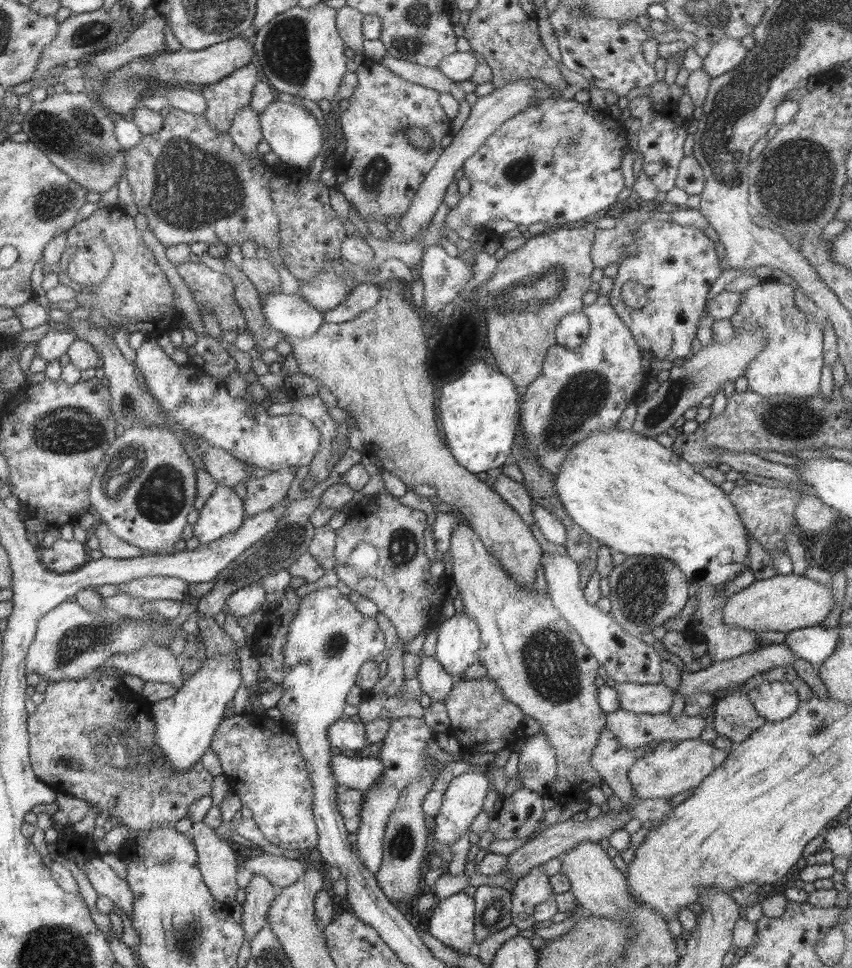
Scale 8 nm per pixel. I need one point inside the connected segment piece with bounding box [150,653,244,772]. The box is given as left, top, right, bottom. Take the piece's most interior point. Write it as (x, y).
(185, 724)

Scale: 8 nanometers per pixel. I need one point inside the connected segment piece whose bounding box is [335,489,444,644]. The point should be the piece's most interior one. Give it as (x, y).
(381, 557)

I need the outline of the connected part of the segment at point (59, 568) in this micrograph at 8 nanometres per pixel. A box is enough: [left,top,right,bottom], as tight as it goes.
[37,538,91,574]

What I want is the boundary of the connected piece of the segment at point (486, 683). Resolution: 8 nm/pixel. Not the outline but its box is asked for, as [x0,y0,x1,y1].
[444,676,525,756]

